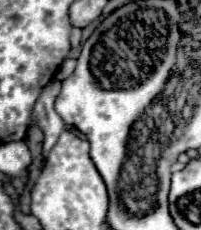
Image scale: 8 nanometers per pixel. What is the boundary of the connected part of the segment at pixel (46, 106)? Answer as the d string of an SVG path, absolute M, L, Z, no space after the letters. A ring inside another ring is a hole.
M50 80L44 88L42 94L38 96L34 108L32 108L32 116L30 116L30 124L32 126L40 126L44 130L44 154L50 152L50 148L56 144L60 132L64 130L64 122L58 116L58 112L54 110L54 100L60 92L60 80Z

